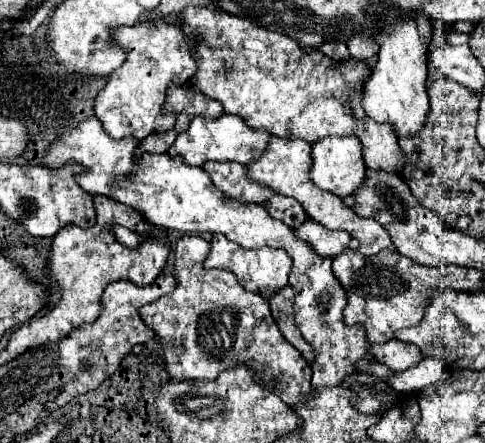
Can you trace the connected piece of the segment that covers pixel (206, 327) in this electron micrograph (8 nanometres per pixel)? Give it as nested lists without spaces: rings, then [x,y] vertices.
[[[184,236],[176,238],[174,244],[174,278],[178,278],[178,286],[158,298],[156,302],[150,304],[152,310],[152,322],[146,324],[160,340],[162,350],[164,350],[164,360],[166,360],[166,372],[170,378],[178,380],[212,380],[216,378],[222,370],[232,368],[236,364],[256,364],[258,380],[262,380],[262,386],[272,390],[276,396],[282,398],[288,406],[292,406],[298,398],[306,396],[312,392],[310,378],[312,378],[312,368],[310,364],[300,356],[300,352],[282,338],[272,314],[268,302],[256,294],[244,290],[234,274],[230,270],[206,270],[204,260],[208,256],[210,244],[200,238],[200,236]]]

